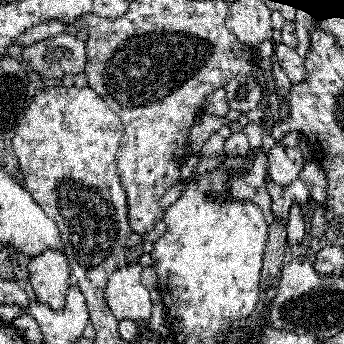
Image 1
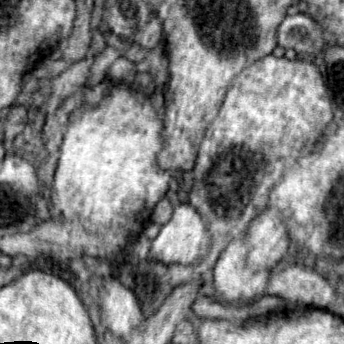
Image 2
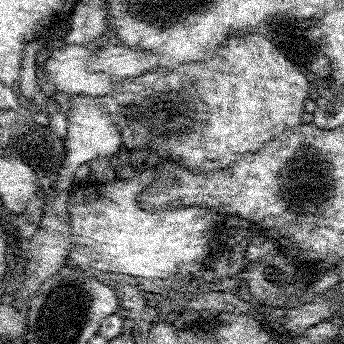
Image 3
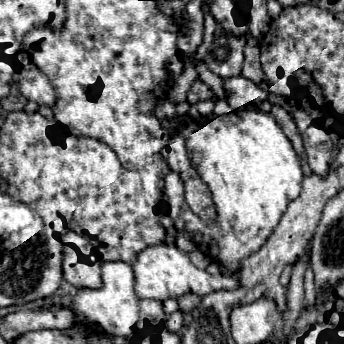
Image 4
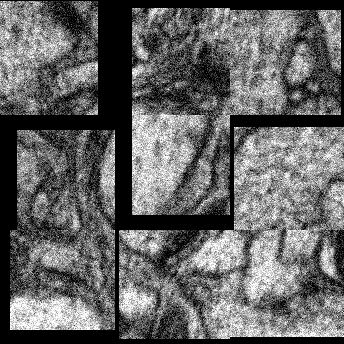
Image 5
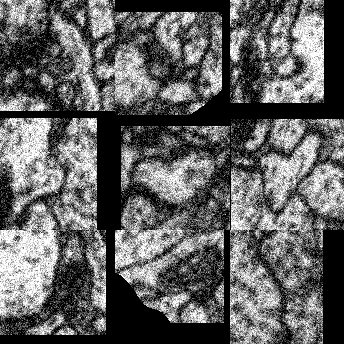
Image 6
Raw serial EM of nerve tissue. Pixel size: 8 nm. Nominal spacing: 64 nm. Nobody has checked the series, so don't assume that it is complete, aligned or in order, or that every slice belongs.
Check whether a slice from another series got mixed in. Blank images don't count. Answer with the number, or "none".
none

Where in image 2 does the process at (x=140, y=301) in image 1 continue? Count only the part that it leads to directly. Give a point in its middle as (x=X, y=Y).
(x=184, y=239)

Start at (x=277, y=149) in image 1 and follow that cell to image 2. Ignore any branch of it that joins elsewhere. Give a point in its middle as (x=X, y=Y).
(x=75, y=75)

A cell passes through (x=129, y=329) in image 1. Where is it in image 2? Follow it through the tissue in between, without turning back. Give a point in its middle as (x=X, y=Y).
(x=179, y=275)

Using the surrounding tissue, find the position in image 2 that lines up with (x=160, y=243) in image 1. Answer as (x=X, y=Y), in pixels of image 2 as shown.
(x=161, y=176)

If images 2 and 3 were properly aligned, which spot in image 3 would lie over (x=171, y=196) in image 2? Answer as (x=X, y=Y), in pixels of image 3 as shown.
(x=119, y=170)

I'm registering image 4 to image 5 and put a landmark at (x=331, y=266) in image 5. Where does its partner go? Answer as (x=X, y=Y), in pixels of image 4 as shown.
(x=45, y=285)

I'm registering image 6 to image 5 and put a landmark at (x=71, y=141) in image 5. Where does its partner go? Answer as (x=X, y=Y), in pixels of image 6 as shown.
(x=89, y=304)

